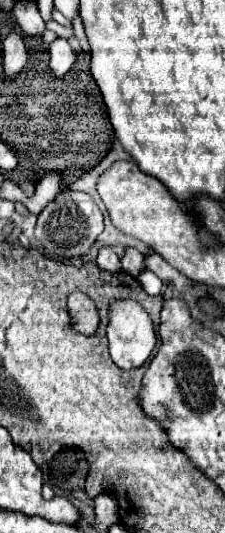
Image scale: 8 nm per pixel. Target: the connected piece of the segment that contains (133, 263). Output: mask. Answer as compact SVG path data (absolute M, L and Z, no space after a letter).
M126 248L126 254L122 256L122 270L130 276L138 276L140 272L140 266L142 266L142 254L136 250L136 248Z

